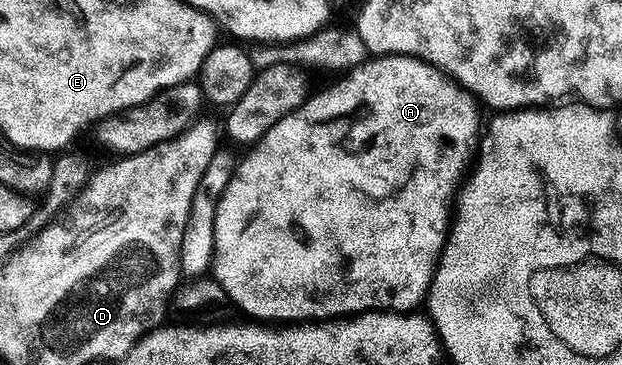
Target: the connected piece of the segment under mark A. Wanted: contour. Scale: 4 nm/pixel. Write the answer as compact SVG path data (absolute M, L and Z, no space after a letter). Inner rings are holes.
M389 53L383 57L377 55L371 56L369 59L360 62L349 70L345 75L339 76L335 85L330 85L327 89L311 92L305 103L300 107L296 107L296 111L292 111L288 115L284 115L284 119L280 119L272 127L268 127L268 131L245 150L246 158L239 160L234 169L232 179L228 182L228 187L219 197L219 203L216 207L217 220L217 250L216 264L212 269L214 280L220 283L220 287L224 287L224 291L232 298L233 308L243 309L247 313L247 318L253 319L258 323L309 323L311 321L328 321L340 317L353 317L356 313L377 313L385 311L387 313L409 313L417 310L419 306L426 300L426 292L430 290L430 284L434 279L434 273L437 272L439 264L442 260L442 252L446 246L449 231L452 226L452 210L456 205L456 198L460 193L460 186L463 184L464 178L467 176L468 170L471 168L472 162L476 157L476 150L480 145L480 135L478 132L482 129L482 117L478 114L480 101L478 97L470 93L465 86L459 84L454 78L450 77L444 70L437 69L435 65L428 64L427 61L421 61L415 57L408 55L396 55Z

